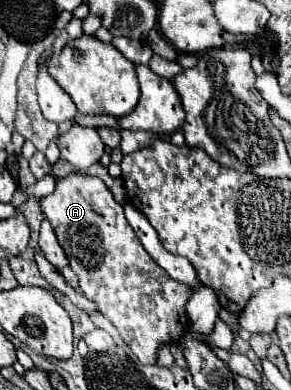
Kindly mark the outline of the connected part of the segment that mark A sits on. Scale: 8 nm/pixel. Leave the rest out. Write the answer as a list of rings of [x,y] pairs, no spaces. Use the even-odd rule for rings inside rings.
[[[67,175],[65,179],[59,179],[55,191],[49,197],[41,199],[41,211],[51,221],[59,245],[63,247],[69,259],[69,267],[79,277],[79,289],[85,293],[87,299],[95,301],[99,311],[119,329],[123,341],[131,347],[137,359],[141,363],[155,365],[157,351],[163,345],[171,345],[179,341],[187,331],[185,305],[191,297],[191,287],[181,285],[179,281],[167,277],[167,273],[163,273],[163,269],[159,269],[159,265],[151,261],[149,253],[135,237],[135,231],[131,229],[131,225],[127,225],[127,219],[123,215],[123,205],[121,203],[115,205],[111,191],[99,177]]]

